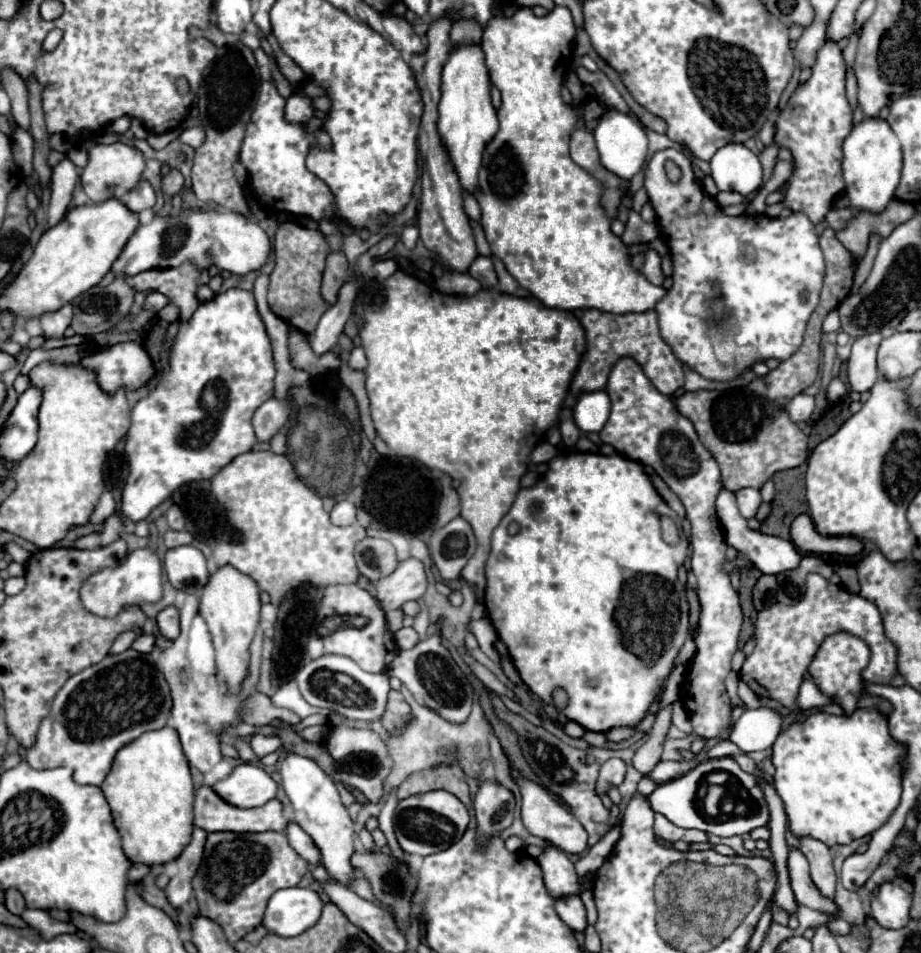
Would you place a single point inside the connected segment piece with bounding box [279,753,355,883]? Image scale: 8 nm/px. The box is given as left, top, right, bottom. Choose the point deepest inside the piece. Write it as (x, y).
(318, 809)

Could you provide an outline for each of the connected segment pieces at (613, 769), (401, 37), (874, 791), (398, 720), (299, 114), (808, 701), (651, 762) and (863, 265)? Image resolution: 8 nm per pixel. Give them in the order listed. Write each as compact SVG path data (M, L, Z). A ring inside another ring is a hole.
M609 759L601 765L599 779L597 779L597 793L607 795L611 787L619 787L625 779L625 763L621 759Z
M383 15L383 27L395 47L401 45L405 53L425 51L425 39L417 37L413 27L399 15Z
M857 709L851 717L837 717L827 713L811 713L805 721L791 723L781 731L773 747L773 787L785 805L789 819L789 831L797 837L815 837L827 847L847 845L853 839L861 839L879 829L895 811L901 799L901 767L899 759L903 747L899 747L887 729L887 719L877 711Z
M391 691L387 699L387 713L383 713L383 725L389 729L403 727L405 721L409 721L409 705L405 703L403 695L399 691Z
M295 93L287 99L287 107L285 107L285 119L289 123L295 125L303 125L313 117L313 109L307 97L303 97L301 93Z
M809 679L803 681L799 695L797 695L797 711L809 711L809 709L821 707L827 703L831 703L831 701L819 693L819 689L813 685L813 681L809 681Z
M671 705L659 711L657 721L655 721L651 733L649 733L649 741L643 747L639 747L639 751L633 757L633 767L641 775L649 775L653 771L653 767L661 761L663 741L665 741L669 725L671 725Z
M873 235L871 239L869 239L869 247L867 247L867 253L865 253L865 257L859 261L859 265L857 265L857 273L855 273L855 283L853 283L853 293L857 293L859 291L859 287L861 287L861 283L867 279L867 275L869 275L869 271L871 271L871 267L873 267L873 259L875 259L875 255L877 255L877 245L879 245L879 237L877 235Z

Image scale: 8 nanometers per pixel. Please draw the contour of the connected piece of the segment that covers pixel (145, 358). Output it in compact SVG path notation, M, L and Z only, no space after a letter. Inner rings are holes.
M133 341L117 343L105 351L99 349L97 353L83 357L81 365L97 373L97 381L107 393L115 393L119 387L137 389L155 373L149 355Z

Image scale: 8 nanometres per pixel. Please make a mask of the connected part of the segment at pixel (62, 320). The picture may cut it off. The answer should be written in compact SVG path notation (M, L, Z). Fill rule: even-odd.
M63 305L59 311L55 313L45 313L39 317L41 321L41 329L45 333L47 339L63 339L65 329L71 325L71 317L73 317L73 309L71 305Z

